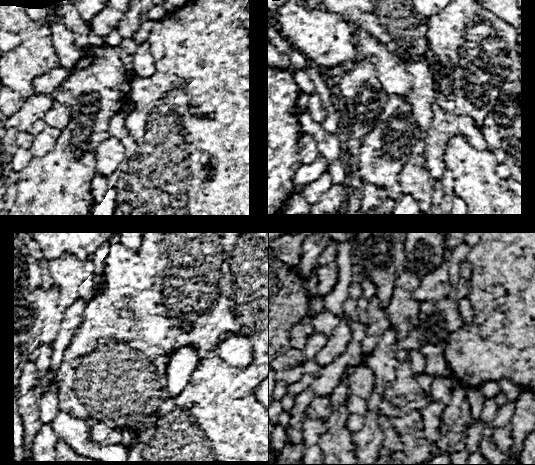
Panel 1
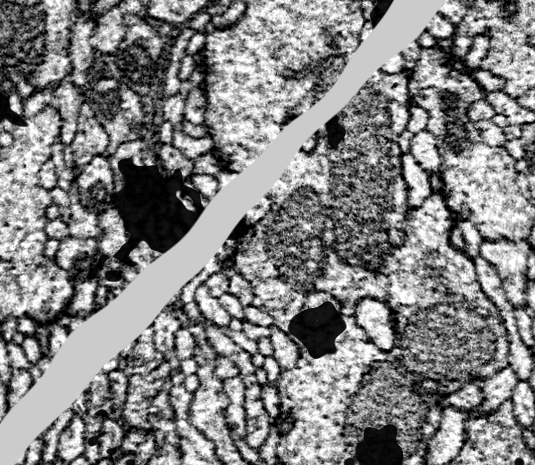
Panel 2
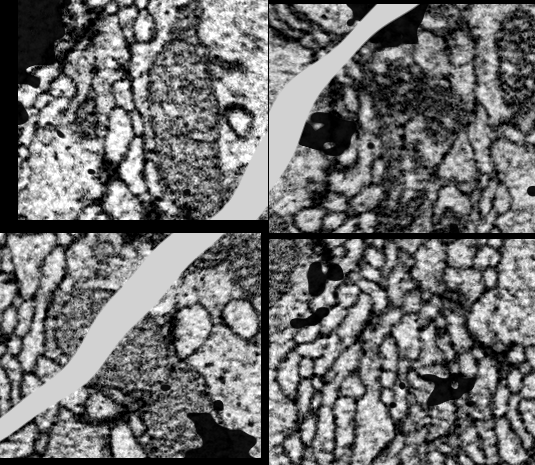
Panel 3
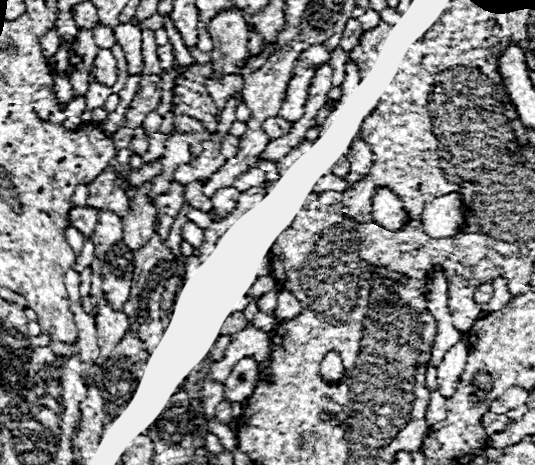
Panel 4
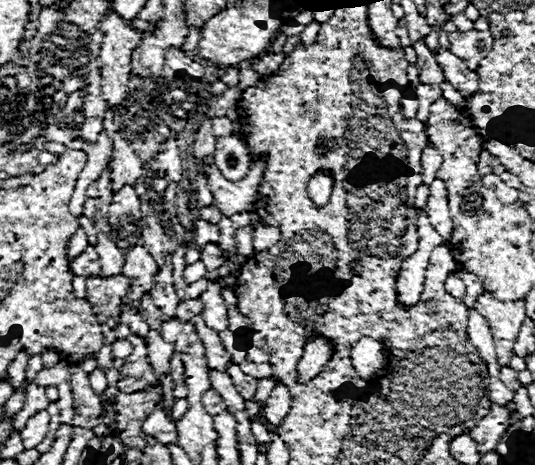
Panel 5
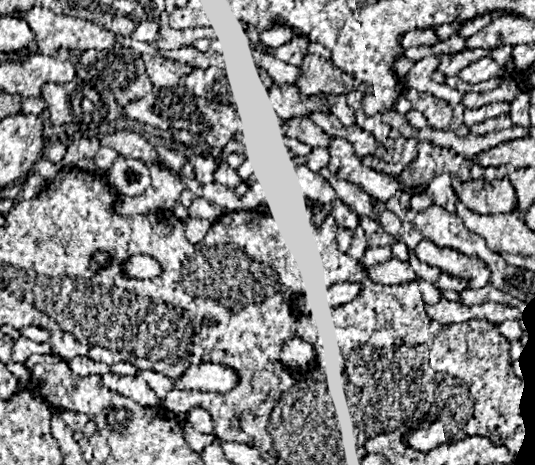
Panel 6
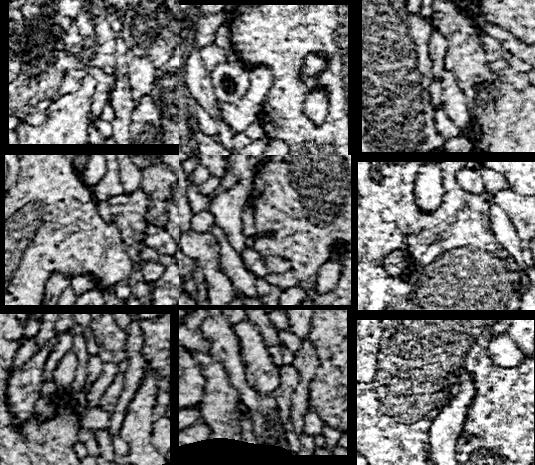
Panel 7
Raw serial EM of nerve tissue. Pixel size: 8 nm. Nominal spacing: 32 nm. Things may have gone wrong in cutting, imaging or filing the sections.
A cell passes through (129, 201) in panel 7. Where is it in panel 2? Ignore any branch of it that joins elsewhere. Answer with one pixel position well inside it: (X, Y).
(77, 255)

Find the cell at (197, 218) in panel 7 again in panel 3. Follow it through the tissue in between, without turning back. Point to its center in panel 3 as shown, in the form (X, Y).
(378, 294)

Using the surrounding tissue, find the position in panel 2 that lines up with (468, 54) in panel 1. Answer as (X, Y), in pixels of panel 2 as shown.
(34, 21)

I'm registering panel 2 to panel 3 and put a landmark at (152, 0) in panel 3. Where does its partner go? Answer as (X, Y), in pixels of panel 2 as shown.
(359, 12)

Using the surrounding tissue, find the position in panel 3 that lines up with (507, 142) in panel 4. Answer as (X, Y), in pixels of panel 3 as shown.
(144, 411)

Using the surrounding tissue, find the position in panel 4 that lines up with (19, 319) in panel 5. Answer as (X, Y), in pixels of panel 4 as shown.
(27, 153)

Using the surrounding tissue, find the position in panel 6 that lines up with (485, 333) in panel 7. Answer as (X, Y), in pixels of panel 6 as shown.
(361, 450)

